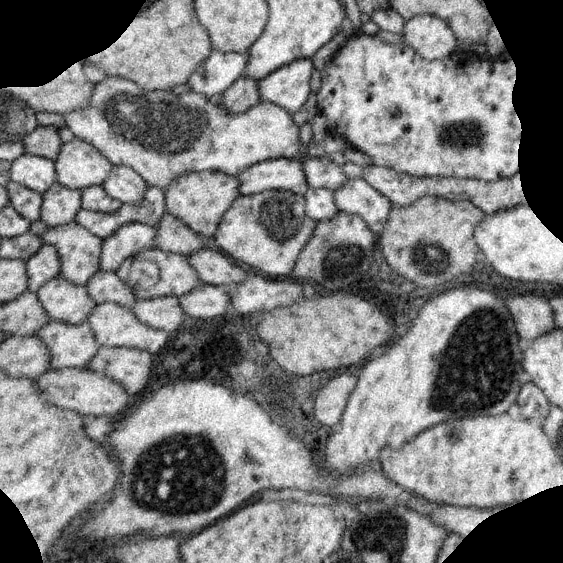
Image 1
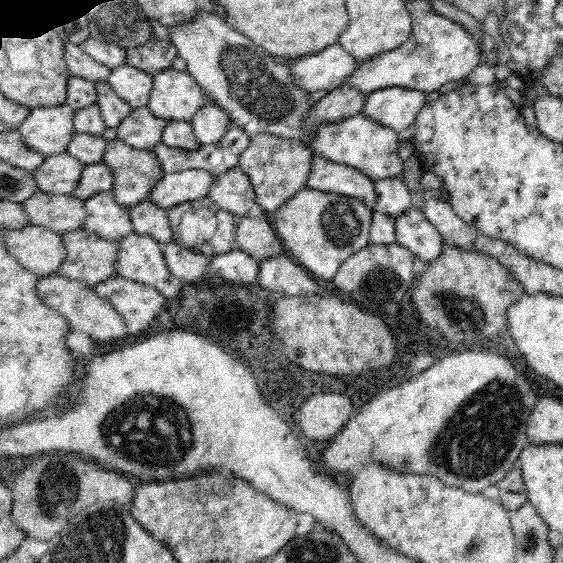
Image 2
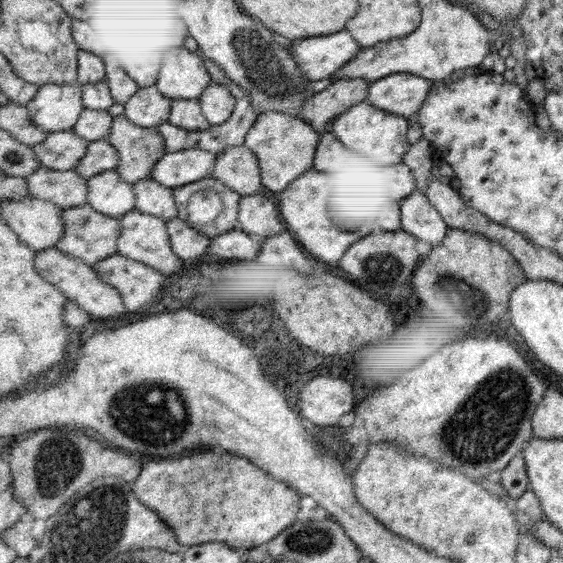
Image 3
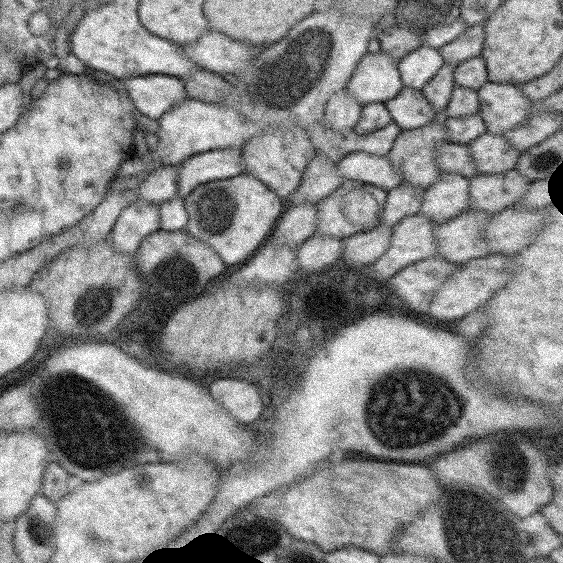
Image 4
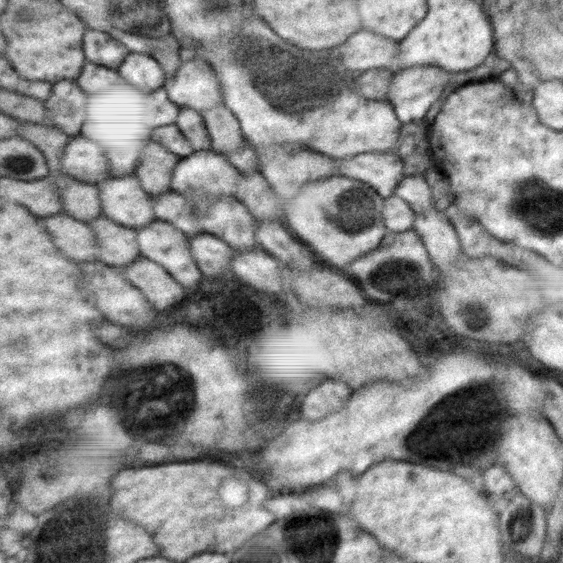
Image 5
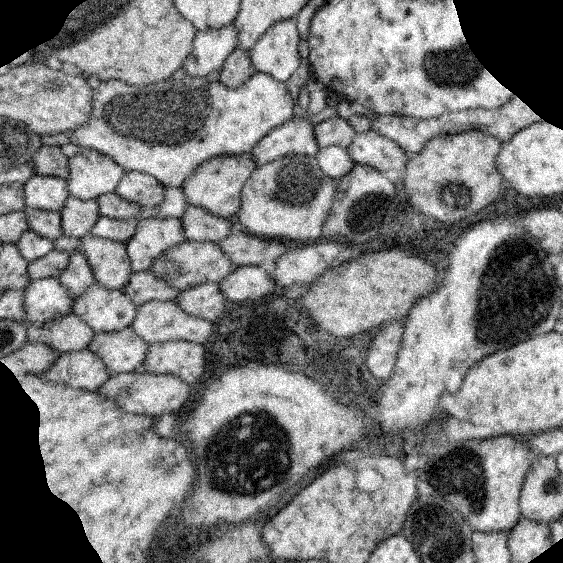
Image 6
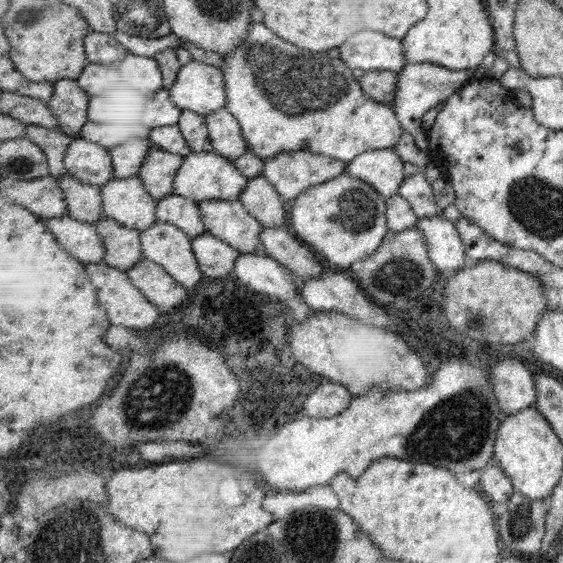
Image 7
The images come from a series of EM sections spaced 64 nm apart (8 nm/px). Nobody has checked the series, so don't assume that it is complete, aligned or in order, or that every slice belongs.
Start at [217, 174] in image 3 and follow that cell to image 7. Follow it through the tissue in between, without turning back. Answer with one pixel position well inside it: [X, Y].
[260, 197]

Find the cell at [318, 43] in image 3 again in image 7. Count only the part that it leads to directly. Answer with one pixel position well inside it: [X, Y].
[367, 51]

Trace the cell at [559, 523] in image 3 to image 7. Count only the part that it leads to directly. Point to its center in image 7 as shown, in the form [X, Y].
[529, 451]

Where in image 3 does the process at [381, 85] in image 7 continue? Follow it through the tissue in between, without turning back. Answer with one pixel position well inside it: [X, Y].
[321, 111]

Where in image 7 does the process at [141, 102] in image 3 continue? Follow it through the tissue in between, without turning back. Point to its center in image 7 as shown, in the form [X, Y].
[160, 111]

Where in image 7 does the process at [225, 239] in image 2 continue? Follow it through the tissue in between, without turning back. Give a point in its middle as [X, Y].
[229, 219]

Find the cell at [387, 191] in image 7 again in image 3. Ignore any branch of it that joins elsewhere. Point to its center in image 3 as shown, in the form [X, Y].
[333, 157]

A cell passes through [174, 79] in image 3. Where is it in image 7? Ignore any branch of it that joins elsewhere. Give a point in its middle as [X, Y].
[201, 88]

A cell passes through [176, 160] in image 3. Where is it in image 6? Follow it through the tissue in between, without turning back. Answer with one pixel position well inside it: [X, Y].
[153, 236]

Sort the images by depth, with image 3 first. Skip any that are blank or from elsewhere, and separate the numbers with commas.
3, 2, 4, 1, 6, 5, 7

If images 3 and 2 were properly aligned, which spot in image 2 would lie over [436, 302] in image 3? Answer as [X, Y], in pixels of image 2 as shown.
[432, 314]

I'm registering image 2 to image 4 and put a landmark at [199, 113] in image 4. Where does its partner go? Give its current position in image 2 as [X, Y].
[354, 127]

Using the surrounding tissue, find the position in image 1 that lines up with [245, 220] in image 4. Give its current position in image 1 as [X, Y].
[254, 239]

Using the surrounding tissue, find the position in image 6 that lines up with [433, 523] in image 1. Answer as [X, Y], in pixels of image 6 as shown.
[507, 452]

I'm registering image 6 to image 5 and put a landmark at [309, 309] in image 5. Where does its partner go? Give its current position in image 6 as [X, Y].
[320, 288]

